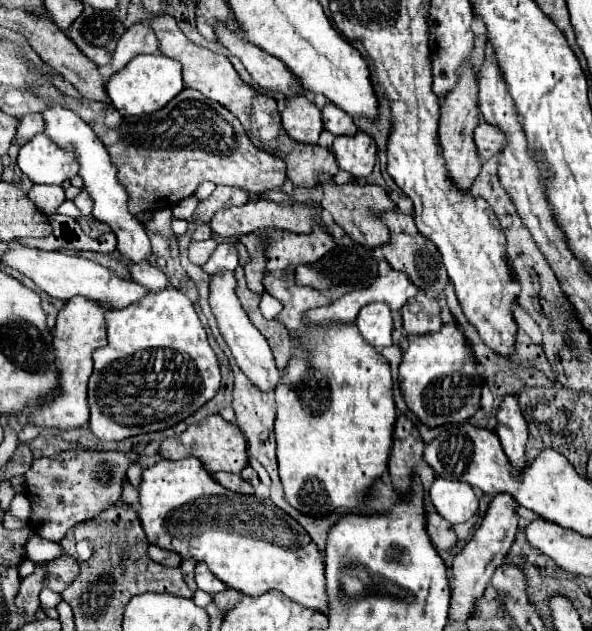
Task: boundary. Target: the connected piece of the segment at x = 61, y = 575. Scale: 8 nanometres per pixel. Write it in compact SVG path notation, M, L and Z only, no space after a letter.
M60 555L52 561L46 561L46 581L44 587L62 593L62 589L66 589L70 585L70 581L74 581L74 577L78 575L78 561L74 561L68 555Z

